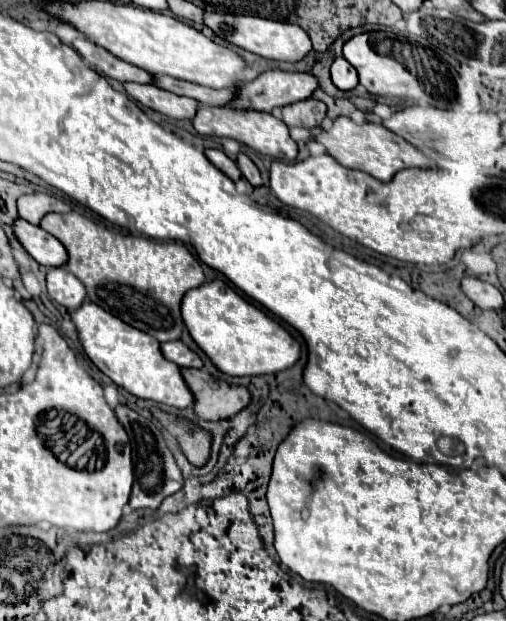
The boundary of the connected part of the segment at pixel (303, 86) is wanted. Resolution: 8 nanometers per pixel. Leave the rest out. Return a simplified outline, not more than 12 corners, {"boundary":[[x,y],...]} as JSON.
{"boundary":[[268,70],[238,88],[232,108],[272,112],[306,100],[310,74]]}

